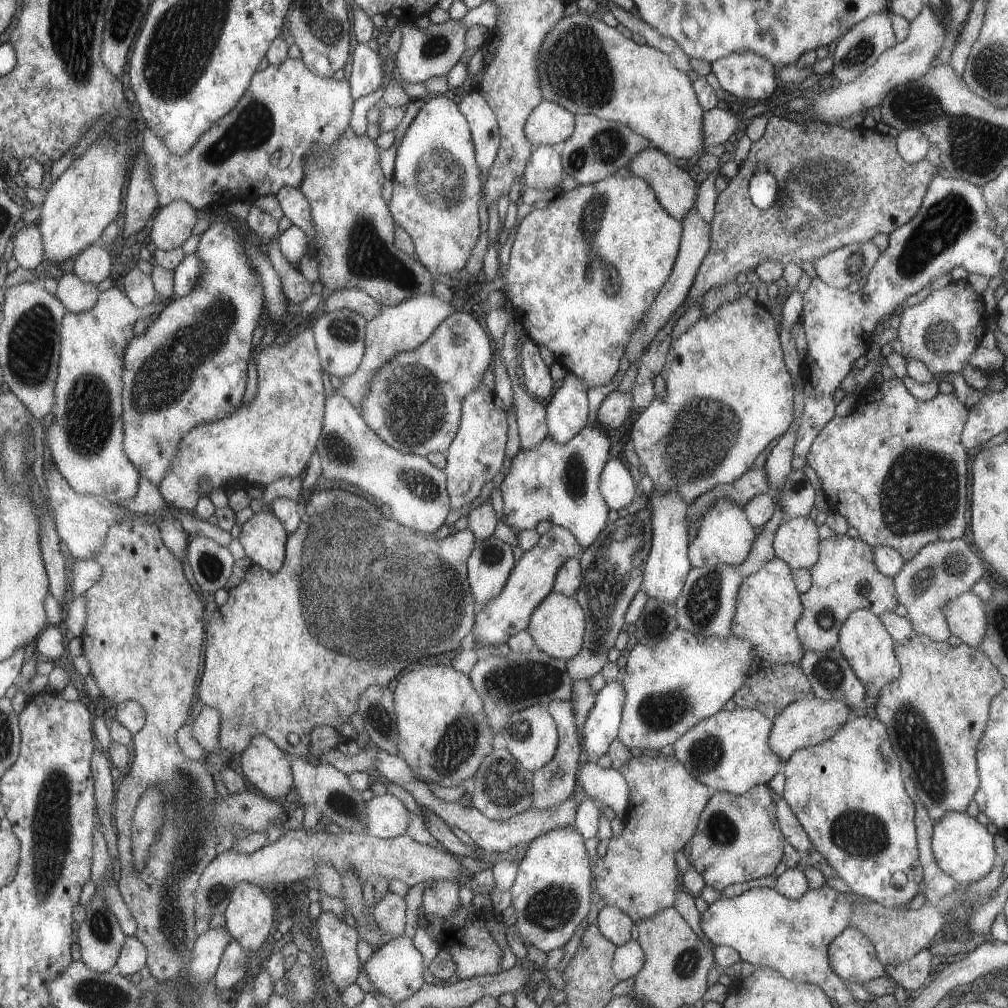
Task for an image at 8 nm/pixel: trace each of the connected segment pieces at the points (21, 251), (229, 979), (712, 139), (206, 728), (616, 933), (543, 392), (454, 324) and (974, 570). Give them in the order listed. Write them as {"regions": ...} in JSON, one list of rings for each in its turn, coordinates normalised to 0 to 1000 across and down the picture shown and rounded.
{"regions":[[[[39,222],[19,227],[14,233],[11,248],[22,266],[35,268],[45,258]]],[[[235,932],[227,936],[221,945],[219,954],[214,964],[214,979],[216,983],[231,980],[237,972],[245,968],[245,952],[248,945],[245,944]]],[[[707,106],[697,111],[697,141],[696,145],[707,145],[719,139],[729,137],[731,127],[735,127],[737,118],[730,117],[728,110]]],[[[202,699],[197,710],[189,717],[195,734],[207,747],[219,744],[219,707],[207,699]]],[[[599,899],[593,904],[591,913],[591,920],[595,926],[610,938],[619,938],[620,935],[626,933],[624,923],[628,915],[619,905]]],[[[529,338],[519,340],[515,353],[517,353],[516,364],[519,367],[517,382],[529,394],[535,397],[543,395],[547,391],[550,378],[545,372],[545,364],[539,360],[535,352],[533,341]]],[[[445,311],[430,326],[426,335],[412,346],[390,354],[369,378],[367,389],[362,394],[358,411],[371,428],[394,448],[421,453],[426,448],[441,449],[448,440],[456,423],[456,405],[466,387],[477,381],[477,373],[487,359],[485,335],[479,325],[462,311]]],[[[955,534],[944,537],[930,537],[918,541],[908,552],[897,557],[889,567],[887,584],[900,606],[899,613],[905,618],[905,625],[911,630],[920,630],[924,636],[938,636],[943,631],[934,602],[944,593],[961,586],[963,581],[977,571],[971,555]]]]}

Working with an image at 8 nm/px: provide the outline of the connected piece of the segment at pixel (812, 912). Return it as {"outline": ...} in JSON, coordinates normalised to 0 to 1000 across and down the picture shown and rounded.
{"outline":[[[819,875],[809,882],[802,881],[791,893],[779,891],[779,888],[773,887],[769,882],[750,880],[731,889],[714,891],[702,897],[699,904],[693,908],[693,919],[706,939],[724,938],[732,944],[735,954],[743,954],[748,959],[769,961],[788,975],[805,975],[813,978],[832,999],[841,999],[850,995],[840,981],[842,974],[836,972],[823,958],[821,941],[824,935],[842,919],[847,896],[858,896],[859,893],[861,892],[844,885],[832,886],[819,878]]]}

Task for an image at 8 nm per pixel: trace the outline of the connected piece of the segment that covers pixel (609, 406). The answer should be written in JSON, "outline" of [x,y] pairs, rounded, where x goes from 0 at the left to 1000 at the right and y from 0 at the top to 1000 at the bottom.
{"outline":[[[607,387],[603,389],[591,408],[591,421],[605,425],[614,425],[619,419],[625,418],[627,395],[624,390]]]}

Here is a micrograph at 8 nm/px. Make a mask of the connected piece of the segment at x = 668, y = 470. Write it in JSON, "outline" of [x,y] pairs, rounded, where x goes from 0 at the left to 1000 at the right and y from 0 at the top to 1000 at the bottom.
{"outline":[[[738,289],[727,299],[718,300],[709,311],[701,314],[693,314],[680,330],[672,336],[665,337],[656,371],[660,378],[660,393],[656,396],[648,395],[642,405],[639,405],[628,414],[628,417],[626,417],[626,436],[637,470],[644,472],[647,484],[651,487],[670,485],[677,492],[677,497],[686,498],[706,482],[713,479],[724,479],[734,473],[739,467],[743,466],[746,458],[750,456],[750,452],[759,446],[759,442],[765,437],[777,433],[782,427],[781,423],[786,421],[785,411],[788,411],[788,401],[785,399],[785,393],[789,391],[789,387],[785,387],[785,374],[781,369],[781,365],[779,365],[779,361],[777,361],[769,319],[765,315],[765,311],[761,310],[761,306],[755,304],[751,299],[746,300],[743,298]]]}

